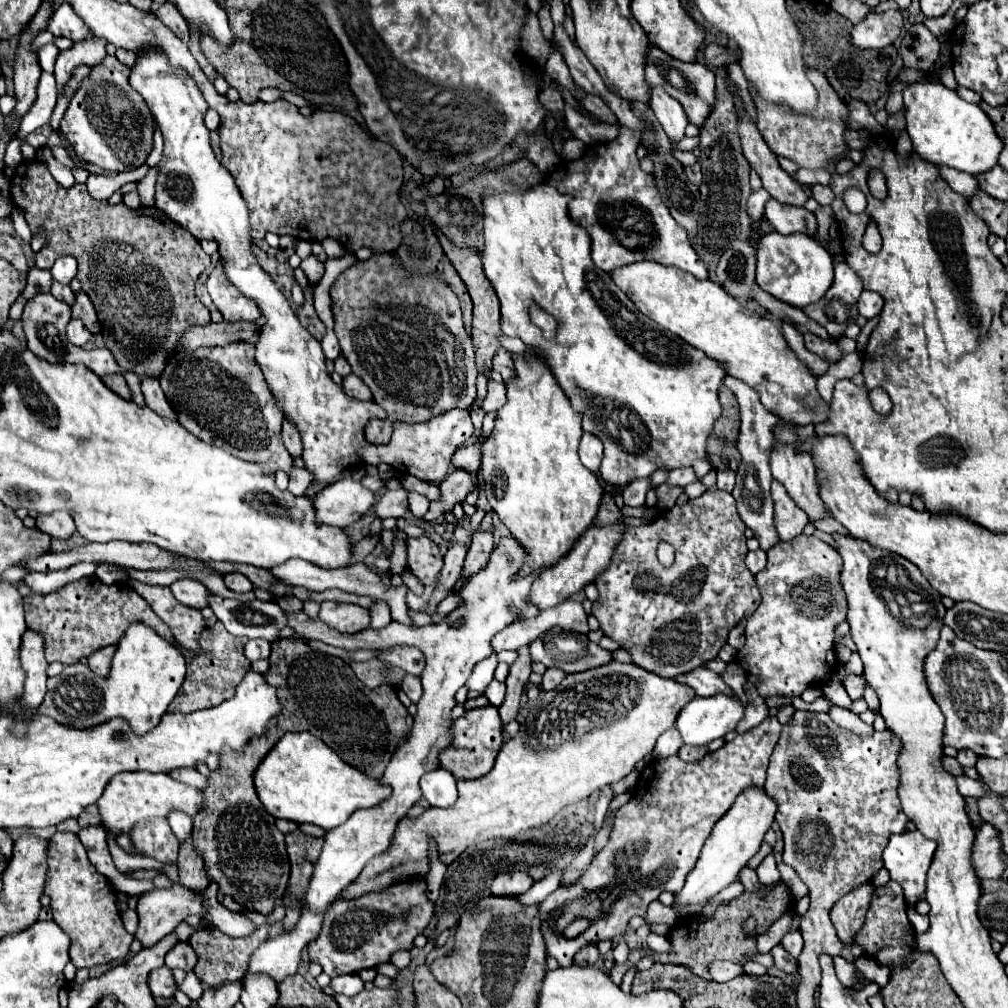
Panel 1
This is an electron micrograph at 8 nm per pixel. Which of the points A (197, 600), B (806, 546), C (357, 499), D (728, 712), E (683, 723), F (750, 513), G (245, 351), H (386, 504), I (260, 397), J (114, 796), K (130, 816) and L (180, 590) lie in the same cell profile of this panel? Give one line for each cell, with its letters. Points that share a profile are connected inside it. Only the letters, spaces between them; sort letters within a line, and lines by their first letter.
A L
B
C
D E
F
G I
H
J K

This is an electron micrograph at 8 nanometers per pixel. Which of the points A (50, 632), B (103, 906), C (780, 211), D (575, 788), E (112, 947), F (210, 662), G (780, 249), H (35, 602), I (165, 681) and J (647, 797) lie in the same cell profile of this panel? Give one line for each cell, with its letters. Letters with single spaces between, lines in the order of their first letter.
A H
B E
C
D
F
G
I
J

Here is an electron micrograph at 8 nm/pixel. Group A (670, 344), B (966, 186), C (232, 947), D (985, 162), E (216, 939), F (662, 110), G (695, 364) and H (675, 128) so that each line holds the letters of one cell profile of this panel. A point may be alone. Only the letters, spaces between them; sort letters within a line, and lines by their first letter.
A G
B
C E
D
F H

